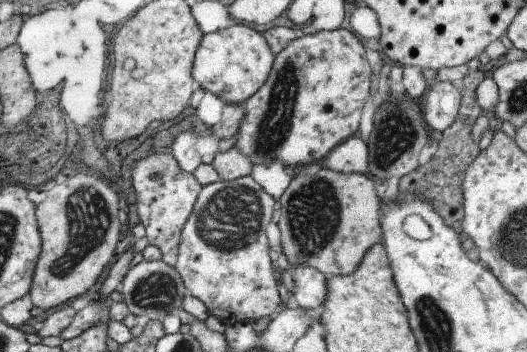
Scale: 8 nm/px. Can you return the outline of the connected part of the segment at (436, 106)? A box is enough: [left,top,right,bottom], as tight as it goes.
[422,81,459,132]

